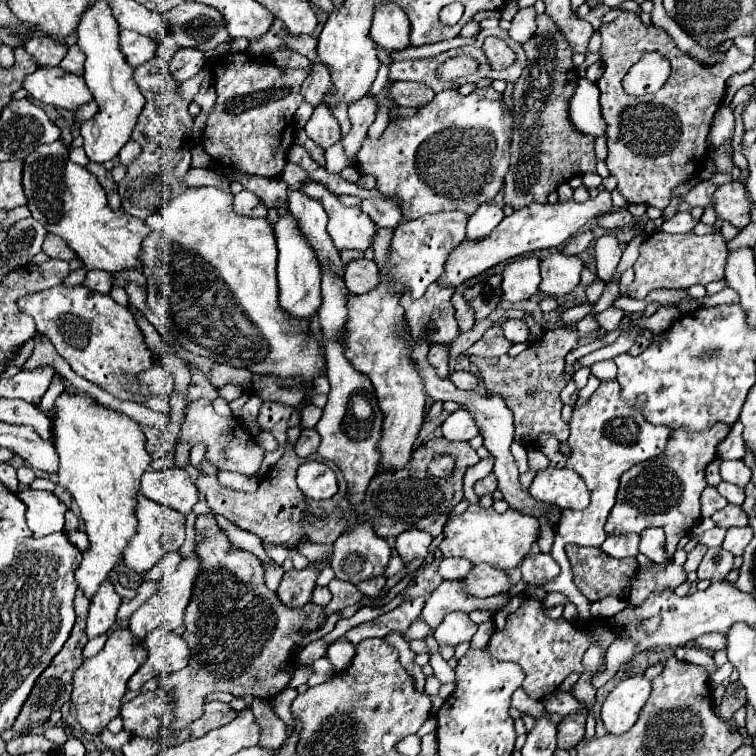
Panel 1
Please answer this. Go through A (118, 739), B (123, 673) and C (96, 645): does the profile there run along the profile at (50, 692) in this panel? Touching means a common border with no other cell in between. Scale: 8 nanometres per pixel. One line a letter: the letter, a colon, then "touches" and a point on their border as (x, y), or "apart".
A: apart
B: touches (71, 681)
C: touches (82, 650)

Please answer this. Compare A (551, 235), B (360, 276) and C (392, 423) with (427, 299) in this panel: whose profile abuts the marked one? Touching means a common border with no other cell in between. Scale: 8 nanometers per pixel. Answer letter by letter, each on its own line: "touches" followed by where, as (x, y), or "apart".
A: touches (446, 284)
B: apart
C: touches (403, 310)

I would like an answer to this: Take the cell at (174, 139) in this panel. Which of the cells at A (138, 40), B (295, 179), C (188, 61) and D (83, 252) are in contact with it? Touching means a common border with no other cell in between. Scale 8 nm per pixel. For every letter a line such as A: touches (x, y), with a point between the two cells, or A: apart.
A: touches (145, 61)
B: apart
C: touches (172, 74)
D: touches (131, 214)

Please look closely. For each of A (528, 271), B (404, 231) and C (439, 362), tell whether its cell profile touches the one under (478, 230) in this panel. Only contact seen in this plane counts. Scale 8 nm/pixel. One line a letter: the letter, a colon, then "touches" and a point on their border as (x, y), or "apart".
A: apart
B: touches (466, 228)
C: apart

